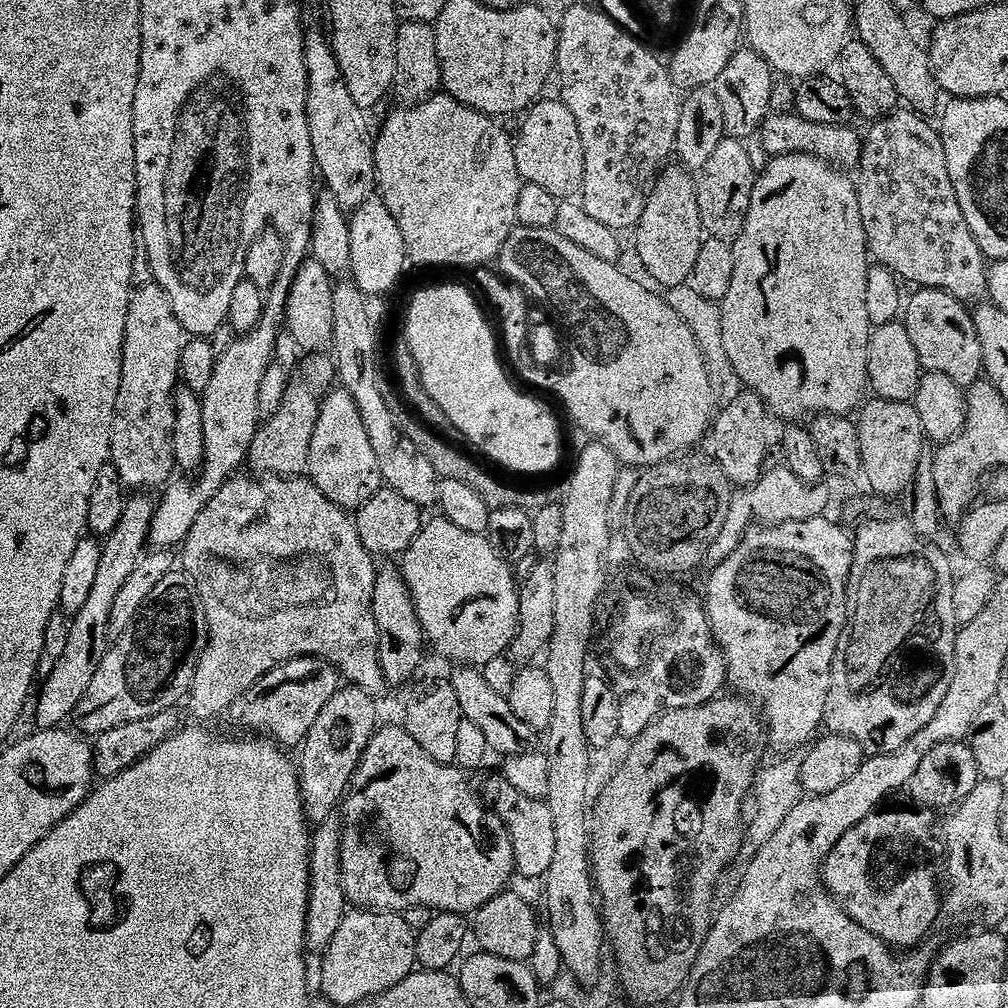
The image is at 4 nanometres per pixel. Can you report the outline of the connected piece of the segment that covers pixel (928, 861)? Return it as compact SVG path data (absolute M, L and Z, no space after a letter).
M915 803L896 804L893 808L889 806L881 807L879 810L870 813L858 826L854 826L842 839L834 846L834 850L828 855L828 860L824 863L822 873L822 883L830 893L833 900L848 913L850 919L862 925L867 932L874 934L879 940L896 950L912 950L923 945L928 936L928 931L936 924L936 919L942 916L942 872L936 869L936 844L938 848L938 832L932 829L933 813L929 809L917 806Z

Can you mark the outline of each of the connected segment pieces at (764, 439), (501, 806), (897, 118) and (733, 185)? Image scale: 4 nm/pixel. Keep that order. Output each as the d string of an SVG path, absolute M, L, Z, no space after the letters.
M743 394L744 396L738 396L731 400L730 404L720 413L720 411L715 415L715 418L712 422L712 427L710 430L710 440L712 436L712 458L715 460L716 464L719 466L719 468L722 470L722 472L727 476L728 480L731 481L731 483L738 488L745 488L745 487L752 487L757 483L757 481L760 480L760 477L763 476L763 473L765 471L766 465L764 465L764 462L766 460L766 454L768 452L768 430L766 428L766 418L768 419L768 411L767 411L767 405L765 404L764 400L761 399L760 396L757 396L755 394Z
M503 778L492 780L485 786L484 792L488 796L496 796L495 815L504 821L510 834L510 842L514 848L514 862L516 872L524 875L528 880L539 881L547 877L550 862L554 862L554 818L550 818L550 810L543 799L531 800L523 796L510 782Z
M897 110L884 120L875 121L869 127L872 129L863 133L864 145L858 165L860 177L855 177L854 187L868 250L871 259L875 263L877 260L881 269L891 272L901 281L909 280L916 284L912 286L917 289L937 288L961 302L979 301L988 294L989 265L974 234L970 234L970 226L966 226L962 206L958 206L941 133L937 129L935 132L924 120L927 119L923 115L911 110Z
M725 138L718 146L718 150L714 150L710 162L706 162L706 166L699 172L695 181L701 226L713 240L736 241L748 217L758 168L752 165L752 156L744 147L741 141Z

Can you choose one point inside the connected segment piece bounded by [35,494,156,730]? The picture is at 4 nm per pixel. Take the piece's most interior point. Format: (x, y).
(62, 691)

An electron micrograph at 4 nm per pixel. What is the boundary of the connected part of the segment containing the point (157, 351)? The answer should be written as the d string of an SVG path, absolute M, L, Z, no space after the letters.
M155 282L135 289L128 301L126 314L122 382L114 410L110 457L125 489L159 489L173 479L170 421L175 412L174 397L180 380L180 355L185 343L184 327L178 322L170 306L170 298L163 290Z

